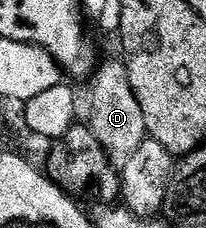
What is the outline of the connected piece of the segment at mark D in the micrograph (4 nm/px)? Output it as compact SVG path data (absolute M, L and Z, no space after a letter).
M122 59L116 61L103 60L92 74L94 90L90 93L90 130L100 139L104 151L115 166L121 167L132 159L136 147L147 141L144 114L140 111L139 100L133 94L129 83L128 71Z

